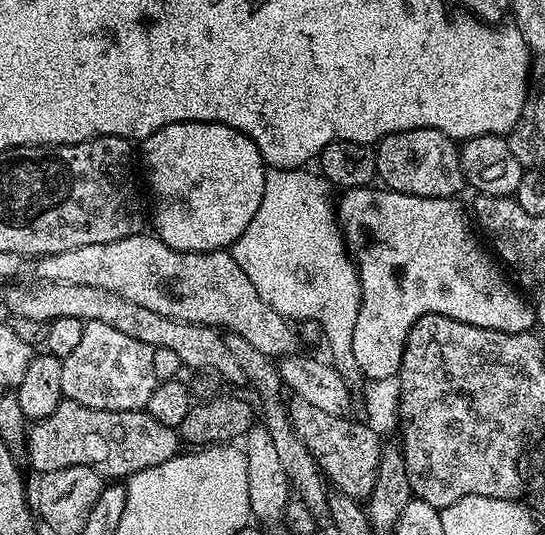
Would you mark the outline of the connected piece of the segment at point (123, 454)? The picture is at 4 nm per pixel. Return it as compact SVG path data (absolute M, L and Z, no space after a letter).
M66 399L60 401L54 414L35 421L26 432L26 460L27 463L32 463L36 474L66 470L66 466L98 466L105 477L127 478L142 470L150 470L150 466L162 466L162 462L177 456L181 448L179 431L162 426L162 422L158 422L158 418L154 418L146 410L94 410L90 406L82 406Z

